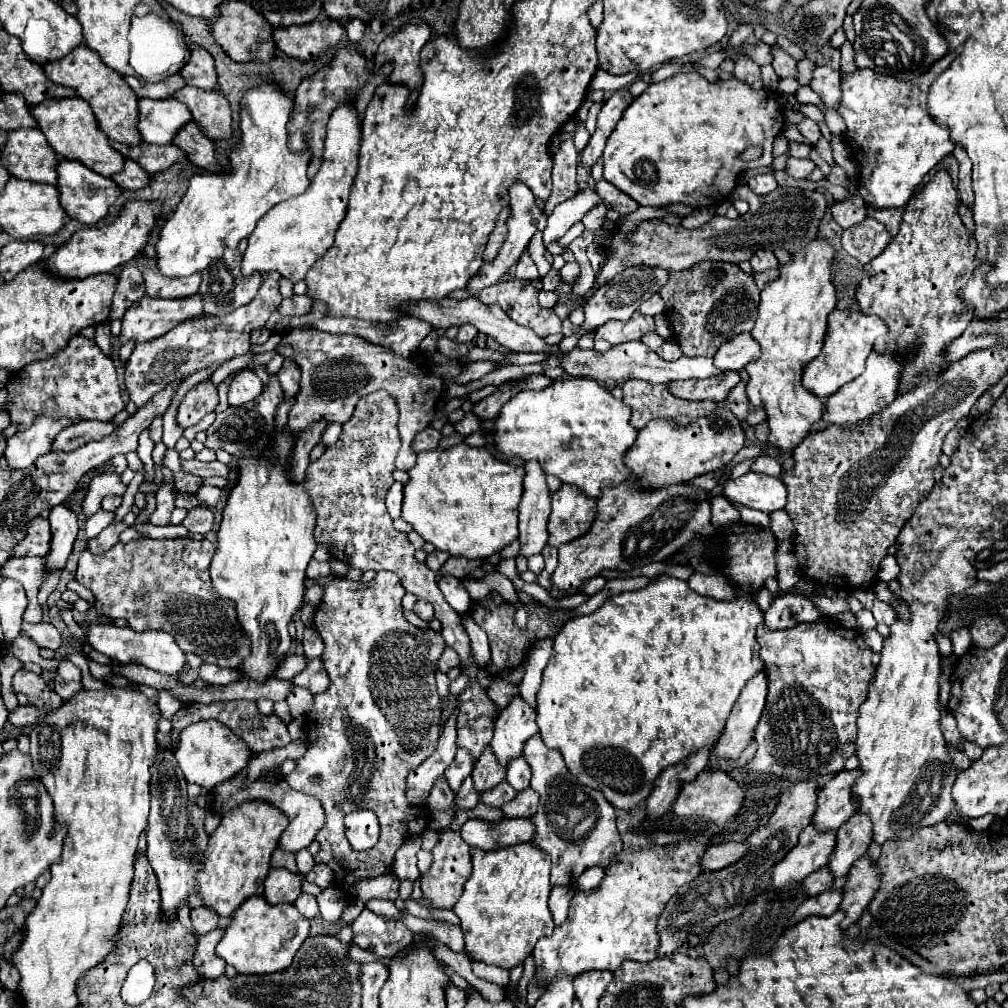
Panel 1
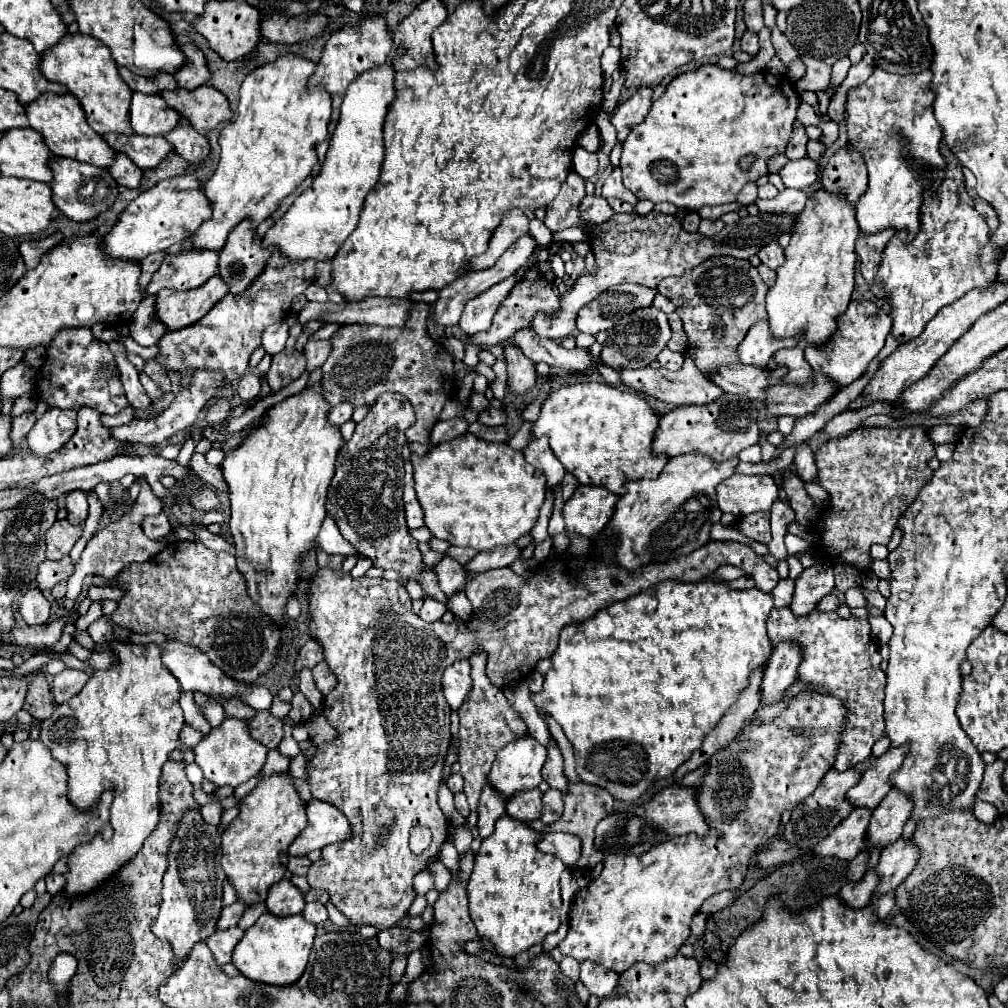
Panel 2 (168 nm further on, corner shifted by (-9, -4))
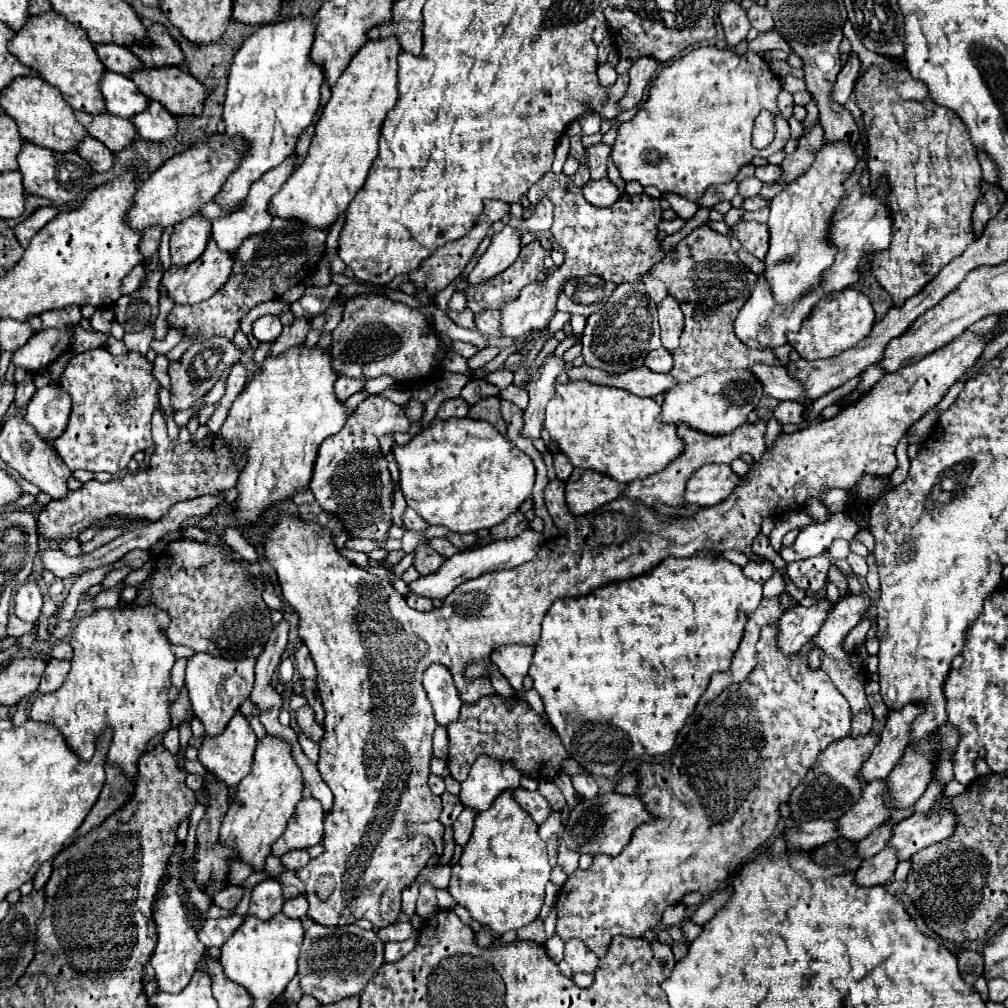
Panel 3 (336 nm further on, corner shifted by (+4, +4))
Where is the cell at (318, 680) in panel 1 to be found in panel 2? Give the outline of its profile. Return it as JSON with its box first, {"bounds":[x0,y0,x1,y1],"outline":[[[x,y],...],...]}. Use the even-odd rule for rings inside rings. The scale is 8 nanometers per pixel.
{"bounds":[313,660,337,696],"outline":[[[321,660],[315,668],[313,668],[313,678],[315,678],[315,684],[317,684],[317,688],[319,688],[319,692],[325,696],[325,694],[329,694],[333,688],[335,688],[335,684],[337,684],[337,678],[333,676],[333,672],[329,670],[329,666],[325,664],[325,660]]]}

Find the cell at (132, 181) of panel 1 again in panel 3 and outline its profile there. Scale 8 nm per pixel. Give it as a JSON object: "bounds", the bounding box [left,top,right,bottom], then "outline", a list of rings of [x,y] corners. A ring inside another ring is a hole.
{"bounds":[76,136,112,172],"outline":[[[86,136],[76,146],[76,152],[96,172],[106,172],[108,168],[112,168],[112,152],[108,152],[108,148],[104,148],[104,144],[100,144],[98,140],[92,140],[92,136]]]}

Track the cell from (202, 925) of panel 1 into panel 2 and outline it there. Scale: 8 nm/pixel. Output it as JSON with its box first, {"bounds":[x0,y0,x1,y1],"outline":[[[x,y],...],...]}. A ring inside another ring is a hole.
{"bounds":[217,902,247,930],"outline":[[[233,902],[231,906],[225,906],[225,908],[221,910],[219,920],[217,920],[217,930],[227,930],[227,928],[237,926],[237,922],[239,922],[239,918],[241,918],[241,914],[243,914],[245,908],[247,908],[247,906],[241,904],[241,902]]]}

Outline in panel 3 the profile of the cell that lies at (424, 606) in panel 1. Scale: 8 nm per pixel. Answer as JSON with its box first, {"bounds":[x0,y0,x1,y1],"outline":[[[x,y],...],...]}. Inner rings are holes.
{"bounds":[406,594,434,612],"outline":[[[408,594],[408,596],[406,596],[406,602],[408,602],[408,606],[410,606],[410,608],[420,610],[420,612],[428,612],[428,610],[432,610],[432,608],[434,608],[434,606],[432,606],[432,600],[430,600],[430,598],[424,598],[424,596]]]}

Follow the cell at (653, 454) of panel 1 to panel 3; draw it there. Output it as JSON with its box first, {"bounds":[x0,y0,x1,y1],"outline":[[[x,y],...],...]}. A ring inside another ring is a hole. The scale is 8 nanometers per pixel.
{"bounds":[660,370,764,434],"outline":[[[728,370],[728,372],[706,372],[704,376],[676,384],[666,392],[660,420],[666,424],[680,424],[686,422],[688,426],[706,432],[706,434],[726,434],[734,432],[742,426],[748,414],[758,406],[760,398],[764,396],[760,380],[752,376],[752,370]]]}

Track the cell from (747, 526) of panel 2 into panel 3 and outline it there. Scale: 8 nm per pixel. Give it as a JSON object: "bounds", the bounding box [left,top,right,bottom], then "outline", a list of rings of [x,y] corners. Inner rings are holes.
{"bounds":[262,332,992,926],"outline":[[[964,332],[962,336],[954,338],[950,344],[934,350],[928,358],[922,358],[910,366],[904,366],[892,374],[886,374],[884,378],[880,378],[872,388],[870,392],[866,392],[858,402],[850,404],[850,406],[844,406],[840,410],[838,416],[830,418],[830,420],[822,420],[822,422],[810,422],[808,426],[804,426],[802,430],[794,432],[794,434],[780,434],[774,444],[764,452],[764,456],[758,460],[758,464],[754,462],[748,470],[748,474],[744,476],[744,484],[740,484],[740,488],[736,488],[736,492],[732,492],[732,496],[728,496],[728,500],[724,500],[724,504],[716,504],[716,508],[700,508],[696,510],[692,516],[680,516],[680,518],[670,518],[670,520],[662,520],[660,516],[656,516],[646,504],[640,504],[640,502],[628,502],[628,498],[616,498],[600,508],[596,508],[594,512],[588,512],[584,516],[576,516],[572,514],[568,508],[566,508],[566,498],[564,498],[564,492],[566,492],[566,482],[564,480],[558,480],[554,478],[546,490],[544,490],[544,502],[546,502],[546,508],[548,512],[552,514],[554,518],[554,524],[556,528],[560,530],[560,536],[550,544],[546,542],[540,552],[536,554],[534,560],[518,566],[518,568],[512,568],[512,570],[500,570],[500,572],[488,572],[484,576],[478,576],[474,580],[468,580],[464,584],[460,584],[458,588],[454,588],[454,592],[444,600],[442,608],[434,608],[430,612],[418,612],[418,610],[412,610],[408,604],[406,604],[406,598],[402,594],[398,594],[392,584],[384,578],[378,578],[374,576],[370,570],[366,568],[360,568],[356,566],[354,562],[346,560],[344,556],[338,554],[338,548],[334,546],[332,542],[332,532],[328,532],[328,528],[320,526],[320,524],[312,524],[312,522],[304,522],[302,518],[298,516],[292,516],[292,514],[280,514],[278,520],[272,524],[272,528],[262,536],[262,548],[264,548],[264,556],[266,560],[272,564],[276,576],[278,576],[278,584],[280,584],[280,590],[282,590],[282,598],[298,612],[300,616],[300,628],[298,628],[298,634],[302,638],[302,642],[308,646],[312,658],[314,658],[314,664],[318,668],[318,676],[316,676],[316,682],[318,682],[318,692],[320,692],[320,698],[322,698],[322,706],[326,710],[326,724],[324,724],[324,736],[320,740],[320,760],[318,760],[318,770],[324,778],[324,782],[330,786],[330,790],[334,792],[334,808],[332,812],[326,816],[324,820],[324,852],[318,856],[318,858],[312,858],[304,868],[296,870],[296,876],[304,882],[306,890],[304,890],[304,896],[310,904],[306,916],[312,918],[316,924],[322,924],[322,926],[348,926],[348,924],[354,924],[358,918],[364,918],[364,920],[370,920],[374,926],[388,926],[392,922],[398,920],[400,916],[400,892],[410,886],[416,876],[420,874],[420,870],[426,866],[426,860],[430,856],[434,856],[434,844],[428,836],[420,836],[420,834],[408,834],[406,830],[406,824],[408,822],[430,822],[430,820],[438,820],[440,812],[442,812],[442,800],[438,796],[434,796],[428,788],[428,776],[430,776],[430,770],[428,770],[428,764],[432,760],[432,734],[434,734],[434,728],[436,728],[436,722],[434,722],[434,716],[432,716],[432,706],[428,702],[428,696],[422,688],[422,672],[426,666],[430,666],[432,662],[440,662],[444,664],[450,672],[452,672],[452,678],[456,682],[456,688],[460,692],[460,700],[462,704],[476,704],[476,700],[480,700],[482,696],[492,696],[492,684],[490,680],[486,678],[478,678],[474,682],[468,682],[464,680],[462,676],[462,668],[472,662],[472,660],[478,660],[478,658],[490,658],[492,650],[498,648],[500,644],[528,644],[528,646],[534,646],[540,638],[540,622],[544,618],[544,614],[548,612],[548,608],[552,606],[554,600],[558,598],[566,598],[566,596],[580,596],[580,594],[586,594],[590,590],[596,590],[608,582],[616,582],[616,580],[628,580],[628,578],[634,578],[634,576],[640,576],[648,570],[652,570],[656,564],[660,564],[664,558],[668,556],[674,556],[674,558],[690,558],[694,556],[696,552],[700,550],[710,550],[710,552],[724,552],[724,550],[740,550],[740,552],[746,552],[750,556],[750,560],[762,560],[762,556],[754,556],[752,550],[750,550],[750,544],[752,540],[760,534],[760,522],[764,518],[774,518],[778,516],[780,512],[786,512],[786,510],[800,510],[800,508],[806,508],[806,500],[810,496],[814,498],[820,498],[822,500],[822,494],[830,488],[844,488],[844,490],[852,490],[856,488],[856,484],[862,480],[864,474],[870,474],[874,478],[888,478],[898,462],[896,462],[896,444],[900,442],[900,438],[908,432],[908,428],[920,420],[920,416],[924,416],[932,406],[936,406],[944,394],[950,390],[950,386],[964,374],[966,368],[970,368],[976,358],[982,354],[986,342],[990,342],[992,338],[992,332],[988,334],[982,334],[982,336],[974,336],[972,332]]]}

